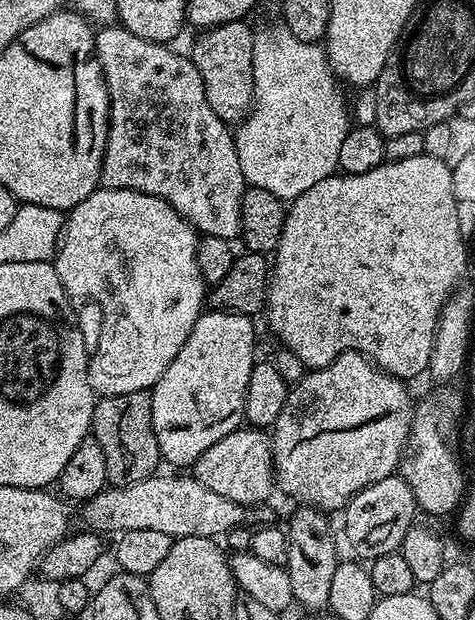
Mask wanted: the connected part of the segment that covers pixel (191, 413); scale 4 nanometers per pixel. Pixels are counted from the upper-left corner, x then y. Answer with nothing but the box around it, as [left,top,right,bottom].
[150,311,256,469]

